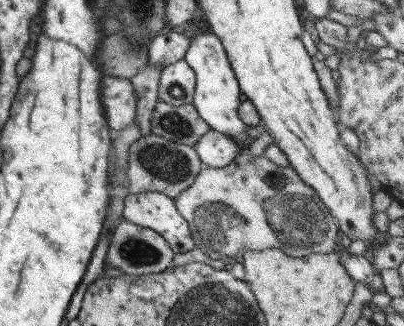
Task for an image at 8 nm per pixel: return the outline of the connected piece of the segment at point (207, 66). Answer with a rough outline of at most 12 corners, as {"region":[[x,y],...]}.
{"region":[[212,32],[183,59],[195,74],[191,103],[212,130],[247,152],[241,92]]}

